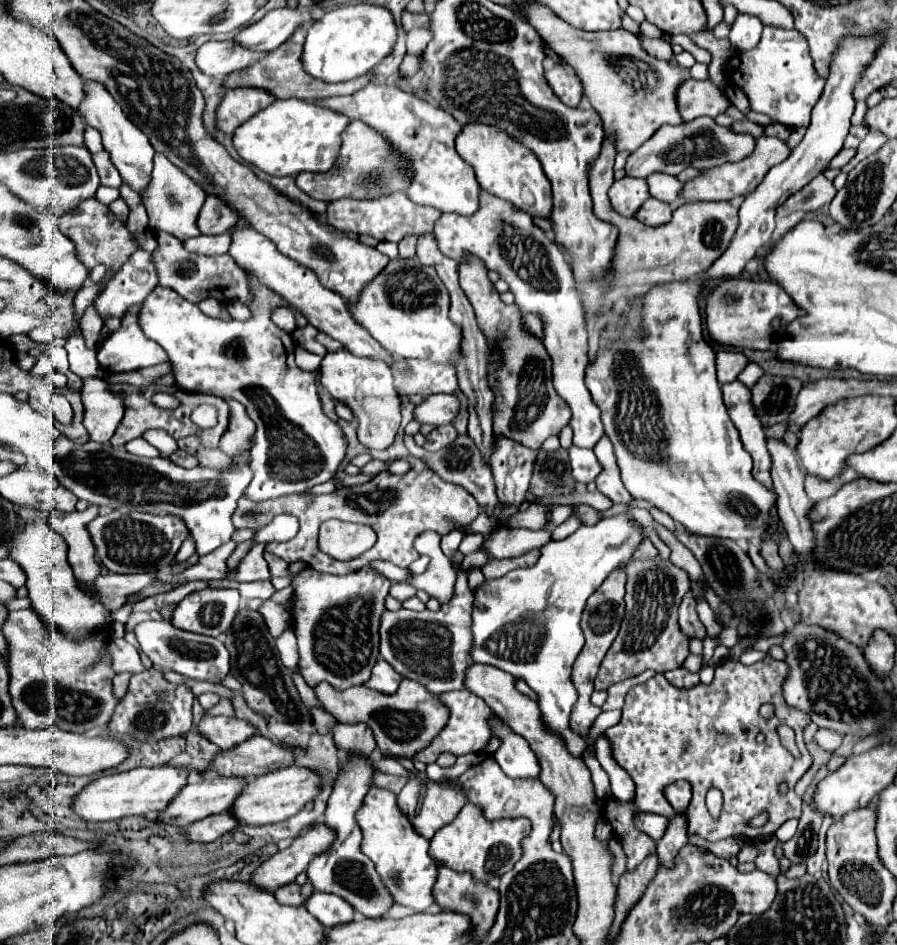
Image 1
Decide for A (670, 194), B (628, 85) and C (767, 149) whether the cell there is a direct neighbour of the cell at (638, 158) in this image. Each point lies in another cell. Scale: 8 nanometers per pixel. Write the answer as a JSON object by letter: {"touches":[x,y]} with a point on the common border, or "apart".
{"A":{"touches":[662,172]},"B":{"touches":[655,132]},"C":{"touches":[732,162]}}

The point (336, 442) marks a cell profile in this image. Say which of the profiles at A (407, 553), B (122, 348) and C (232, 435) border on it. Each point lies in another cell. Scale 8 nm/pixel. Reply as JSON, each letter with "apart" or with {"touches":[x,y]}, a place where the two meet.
{"A":{"touches":[274,498]},"B":{"touches":[150,338]},"C":{"touches":[246,415]}}

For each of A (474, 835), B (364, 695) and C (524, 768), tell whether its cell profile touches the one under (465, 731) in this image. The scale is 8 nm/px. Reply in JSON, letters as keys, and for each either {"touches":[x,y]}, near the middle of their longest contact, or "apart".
{"A":"apart","B":{"touches":[439,731]},"C":{"touches":[489,726]}}

